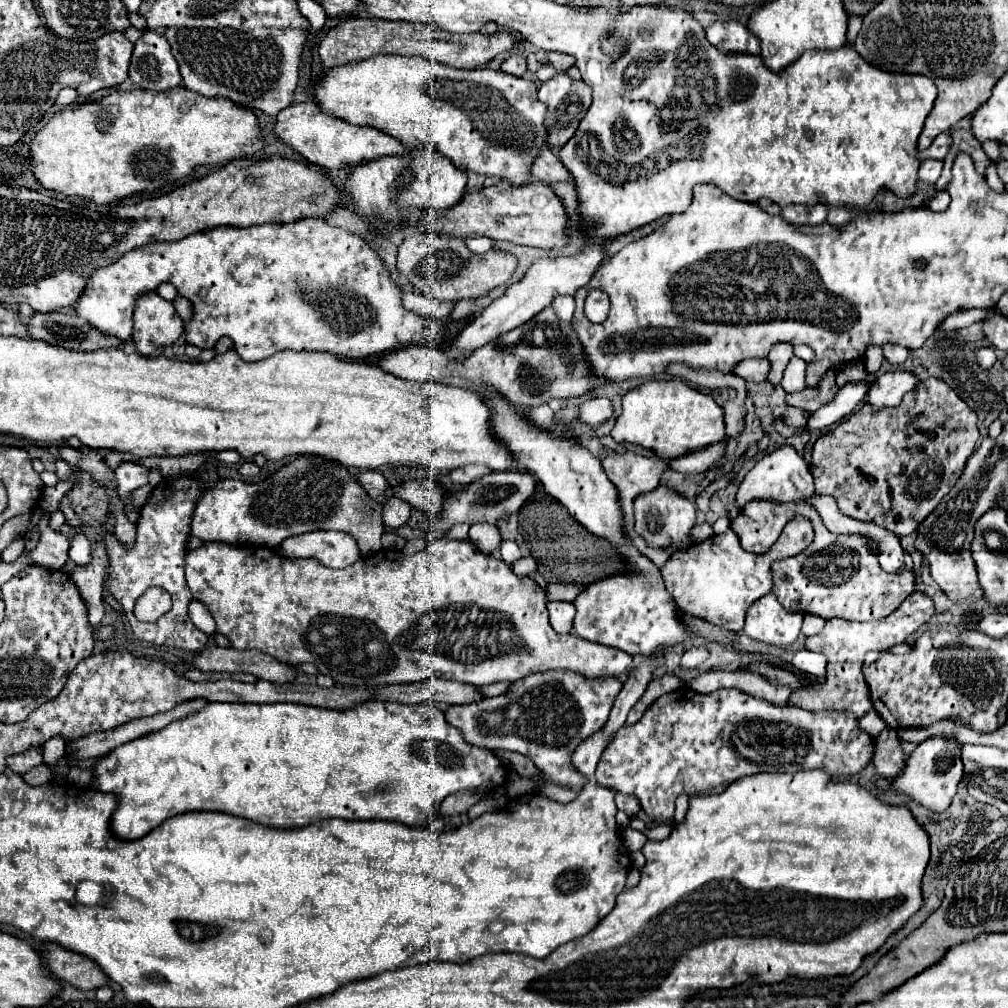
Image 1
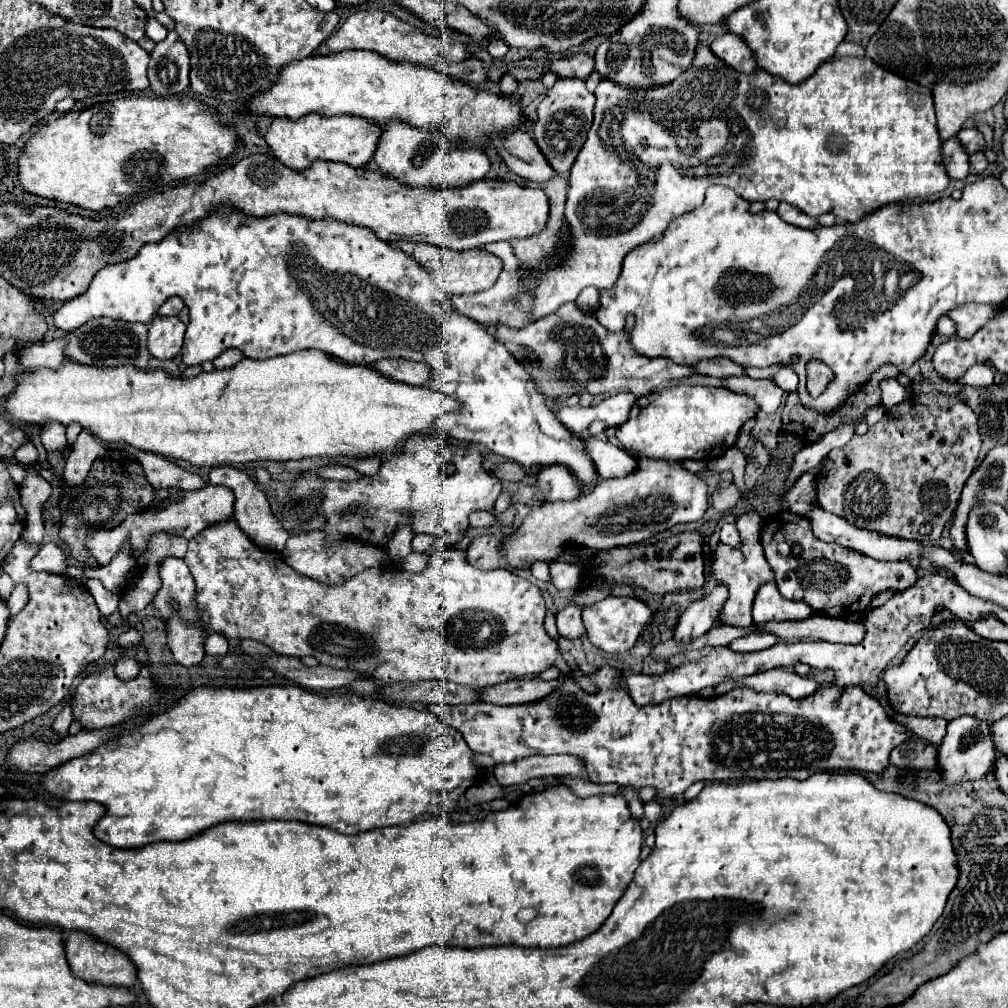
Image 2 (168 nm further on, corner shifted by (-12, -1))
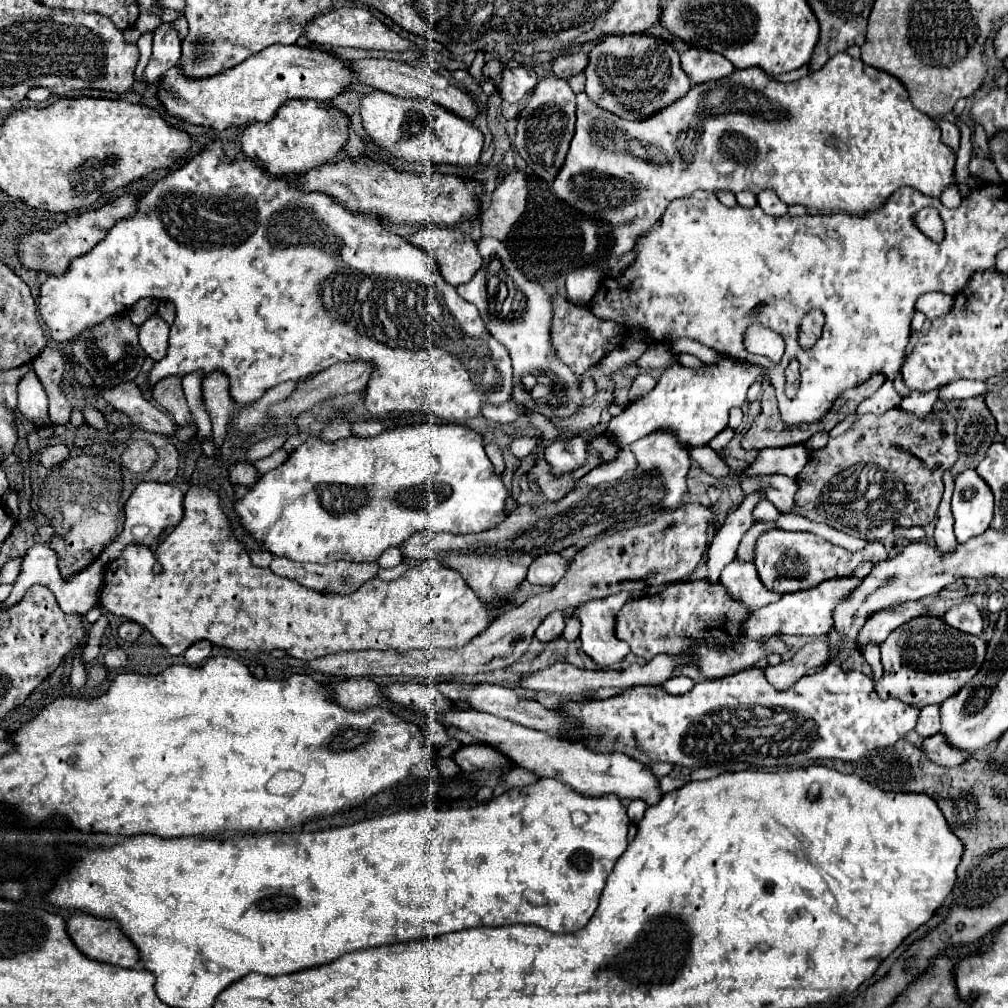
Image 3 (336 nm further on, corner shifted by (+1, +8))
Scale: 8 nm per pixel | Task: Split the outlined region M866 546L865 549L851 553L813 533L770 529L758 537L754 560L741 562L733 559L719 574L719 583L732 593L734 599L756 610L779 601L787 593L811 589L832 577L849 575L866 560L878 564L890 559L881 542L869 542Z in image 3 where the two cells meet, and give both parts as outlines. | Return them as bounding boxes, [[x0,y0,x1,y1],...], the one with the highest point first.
[[752,528,890,596],[719,559,782,610]]

